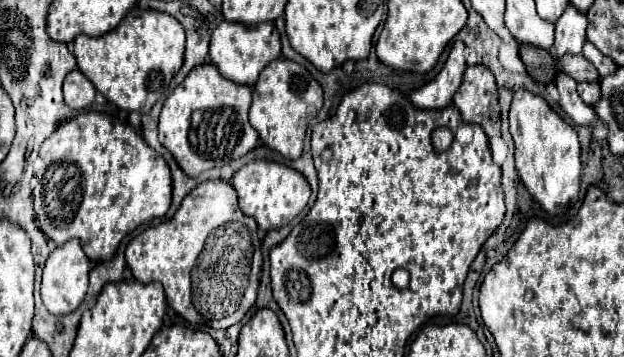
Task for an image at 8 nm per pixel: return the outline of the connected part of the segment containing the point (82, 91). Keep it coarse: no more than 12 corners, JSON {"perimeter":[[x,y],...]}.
{"perimeter":[[79,69],[63,81],[65,103],[81,111],[95,99],[95,87]]}

